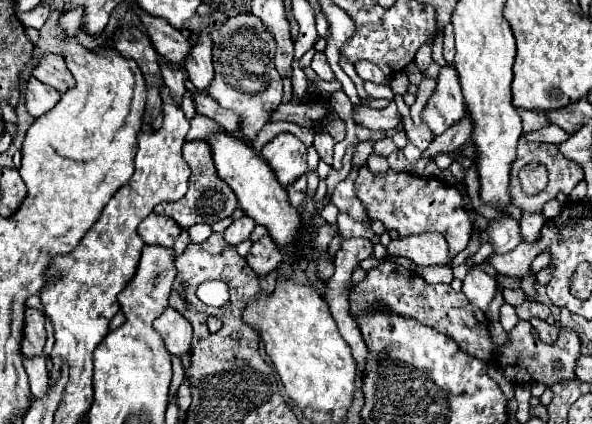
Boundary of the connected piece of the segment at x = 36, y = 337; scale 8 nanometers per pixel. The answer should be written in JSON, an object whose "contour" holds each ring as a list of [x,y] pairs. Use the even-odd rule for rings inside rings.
{"contour":[[[27,309],[21,353],[25,357],[37,357],[43,355],[43,347],[45,347],[45,315],[39,309]]]}

